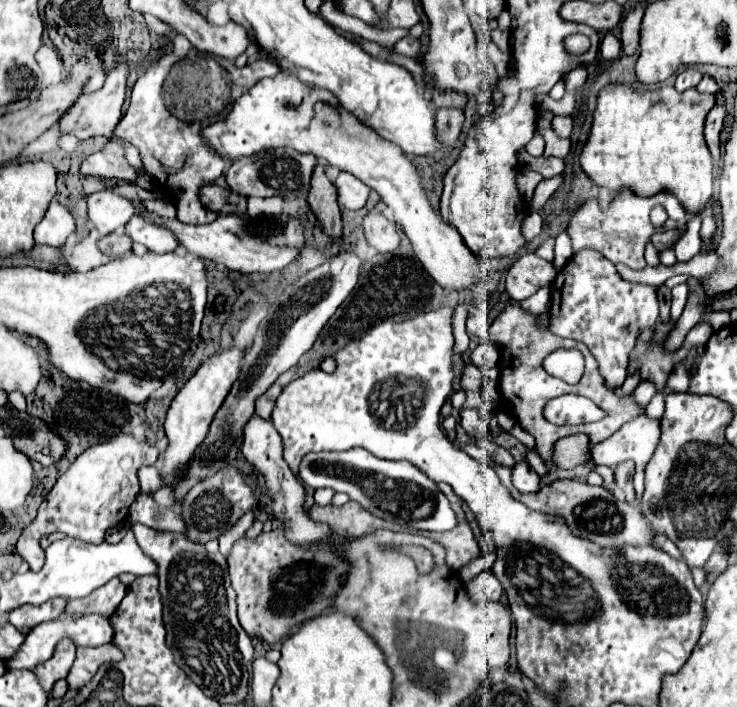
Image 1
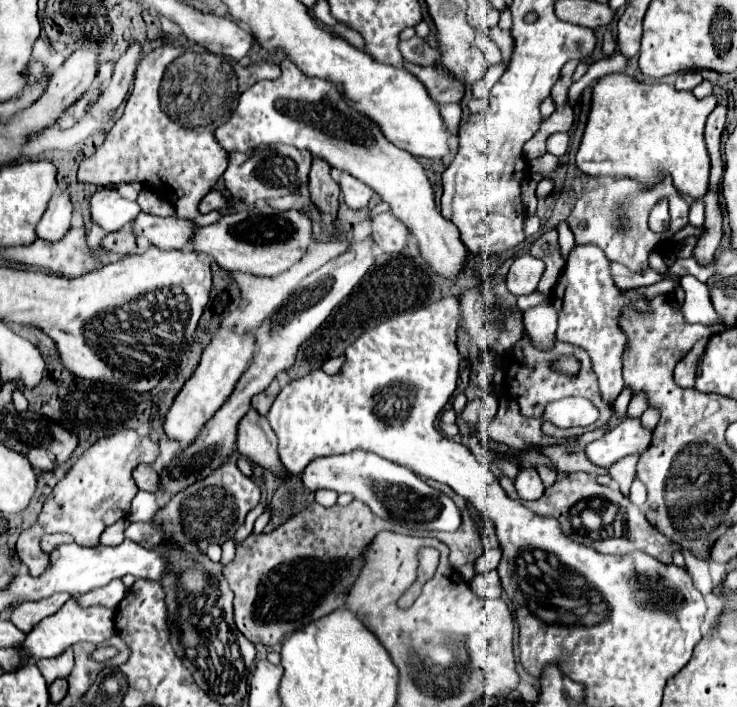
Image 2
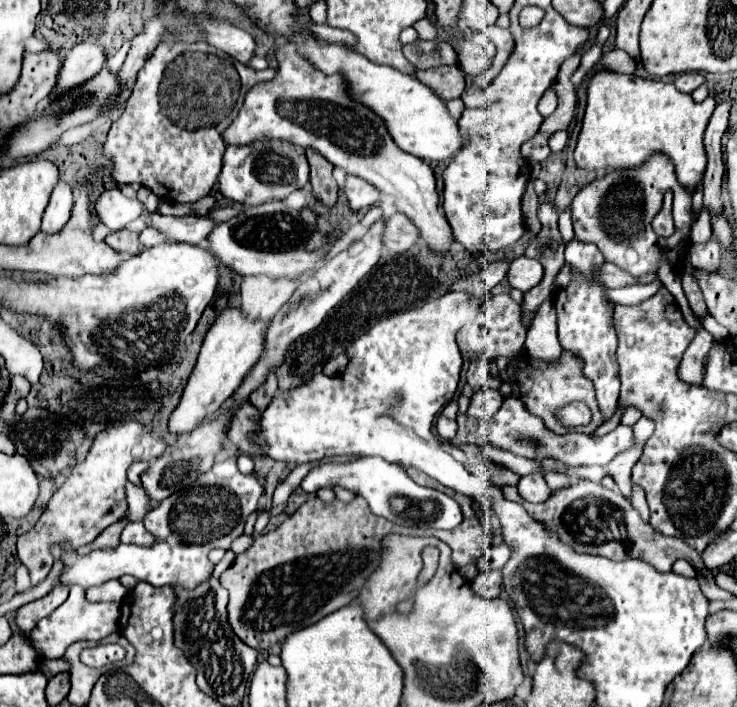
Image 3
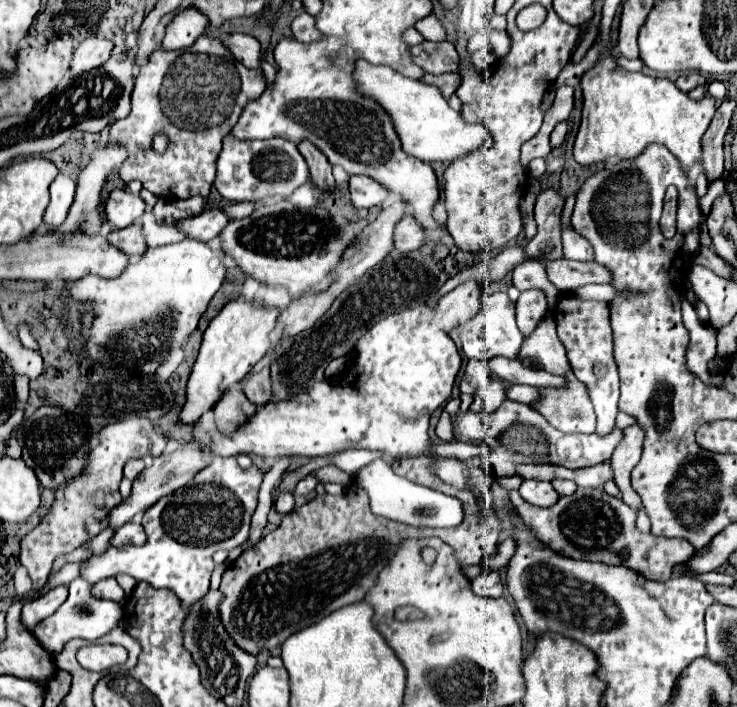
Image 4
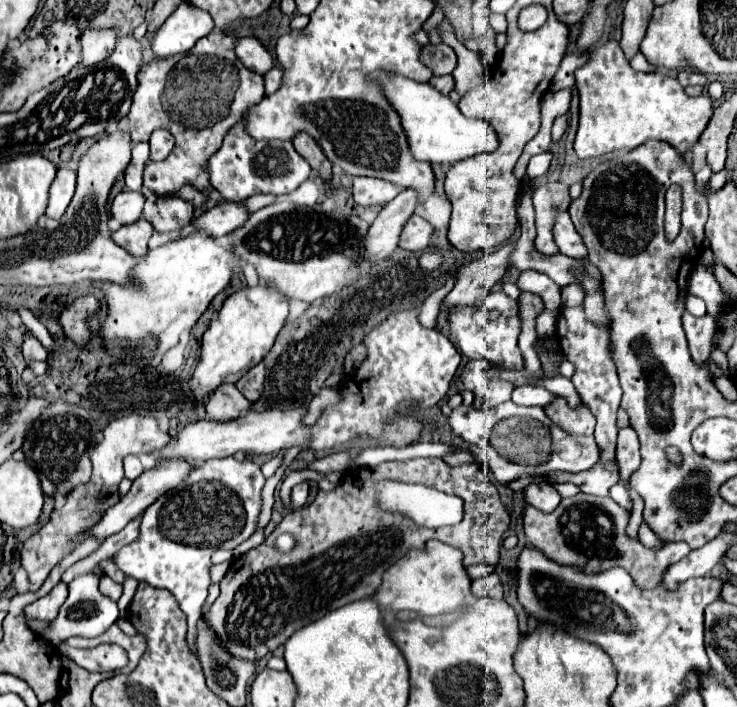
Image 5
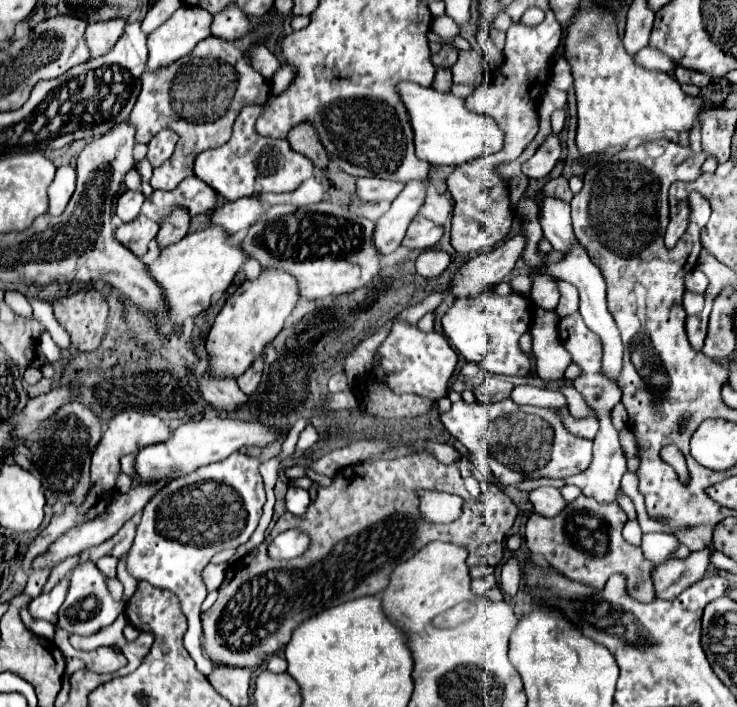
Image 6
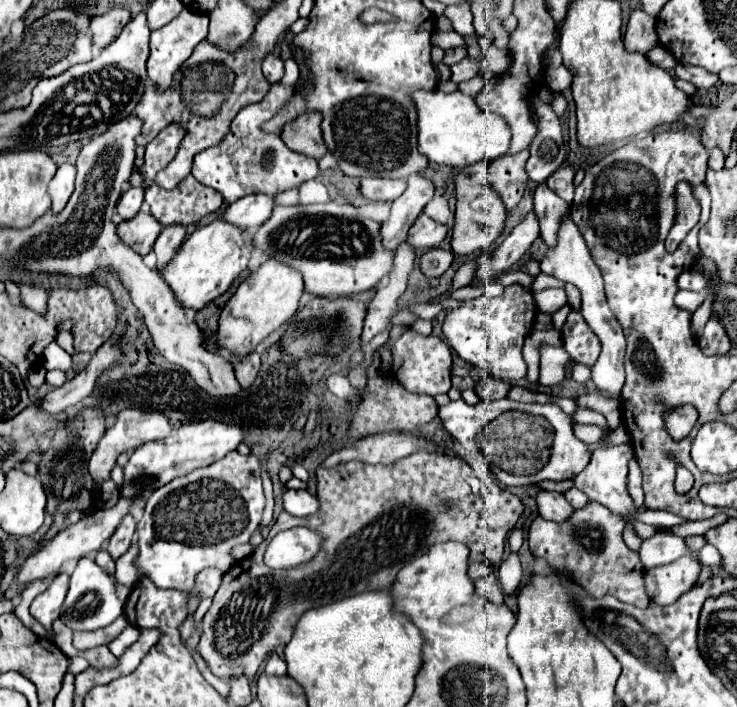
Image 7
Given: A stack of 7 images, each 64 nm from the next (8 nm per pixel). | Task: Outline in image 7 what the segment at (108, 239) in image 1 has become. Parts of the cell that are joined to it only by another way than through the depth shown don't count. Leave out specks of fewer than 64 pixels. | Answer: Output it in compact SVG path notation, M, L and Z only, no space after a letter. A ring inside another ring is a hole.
M138 212L134 218L124 220L118 226L120 240L140 256L146 256L152 250L160 232L162 232L162 226L158 224L158 220L146 212Z

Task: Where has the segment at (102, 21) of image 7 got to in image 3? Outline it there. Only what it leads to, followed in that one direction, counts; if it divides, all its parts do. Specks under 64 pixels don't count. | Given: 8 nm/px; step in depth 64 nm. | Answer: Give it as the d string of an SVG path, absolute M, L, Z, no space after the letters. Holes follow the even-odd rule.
M82 42L74 46L66 54L58 72L58 82L48 98L56 100L56 96L62 96L64 92L70 92L72 88L86 84L92 76L96 76L104 68L104 64L106 64L106 54L102 46L92 42Z

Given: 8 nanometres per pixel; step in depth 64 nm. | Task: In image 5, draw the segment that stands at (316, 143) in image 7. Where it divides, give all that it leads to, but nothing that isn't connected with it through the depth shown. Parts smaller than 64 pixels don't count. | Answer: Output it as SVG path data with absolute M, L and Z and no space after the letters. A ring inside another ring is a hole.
M298 134L294 140L292 140L296 152L312 166L312 170L318 170L320 178L322 180L330 180L332 178L332 164L328 162L328 158L324 156L322 148L314 142L312 136L308 134Z

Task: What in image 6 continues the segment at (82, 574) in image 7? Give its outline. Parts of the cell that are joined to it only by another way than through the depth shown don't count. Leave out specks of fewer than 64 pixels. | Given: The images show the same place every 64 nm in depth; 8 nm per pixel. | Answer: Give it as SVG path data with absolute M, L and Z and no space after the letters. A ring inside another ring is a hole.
M90 562L74 568L72 578L70 578L70 590L68 596L60 608L58 614L58 624L62 630L66 630L68 634L80 634L80 636L92 636L96 634L100 628L110 626L120 614L122 614L124 606L122 602L112 600L112 596L106 590L106 576Z

